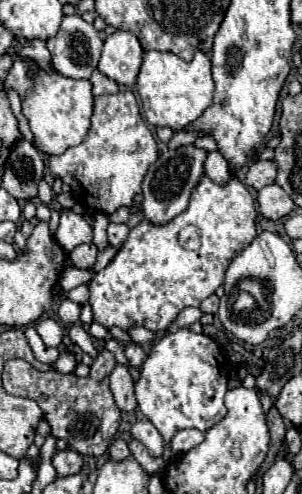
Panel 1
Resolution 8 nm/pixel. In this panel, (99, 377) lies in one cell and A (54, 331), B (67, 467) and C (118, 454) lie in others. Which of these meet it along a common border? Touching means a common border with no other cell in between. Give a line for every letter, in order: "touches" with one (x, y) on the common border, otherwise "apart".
A: apart
B: touches (75, 451)
C: touches (109, 445)

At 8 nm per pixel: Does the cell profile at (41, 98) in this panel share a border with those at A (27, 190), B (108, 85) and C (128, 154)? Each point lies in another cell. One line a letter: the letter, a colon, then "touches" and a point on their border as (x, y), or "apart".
A: touches (37, 149)
B: touches (91, 88)
C: touches (84, 136)

